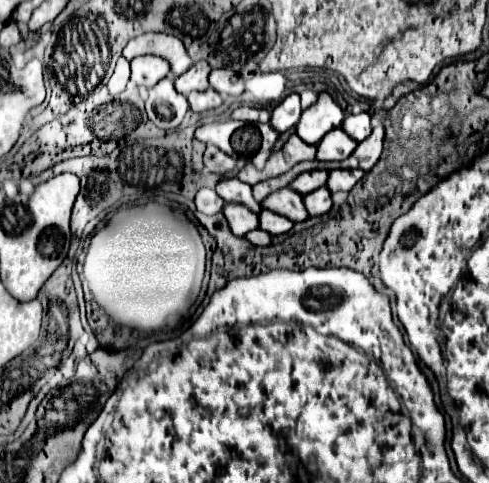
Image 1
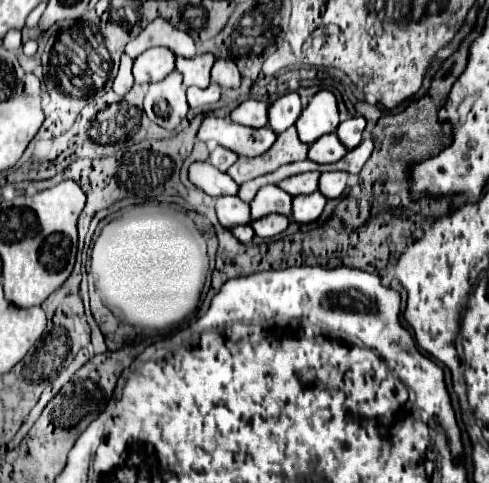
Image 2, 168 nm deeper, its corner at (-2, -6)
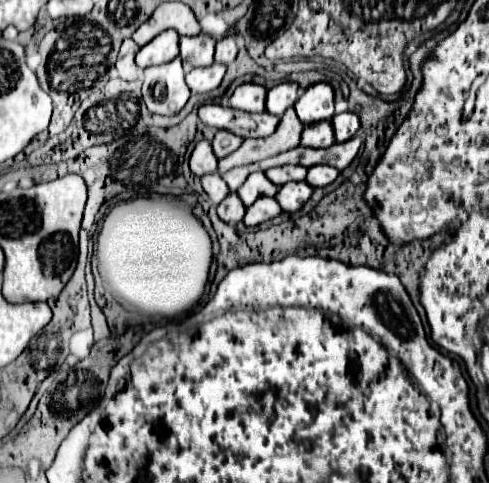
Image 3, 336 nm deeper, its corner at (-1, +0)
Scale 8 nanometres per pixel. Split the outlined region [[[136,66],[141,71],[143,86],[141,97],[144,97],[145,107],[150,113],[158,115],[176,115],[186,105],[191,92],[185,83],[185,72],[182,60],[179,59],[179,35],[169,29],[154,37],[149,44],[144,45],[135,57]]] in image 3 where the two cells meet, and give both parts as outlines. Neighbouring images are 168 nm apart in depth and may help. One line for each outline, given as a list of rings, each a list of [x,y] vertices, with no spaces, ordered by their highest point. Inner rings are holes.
[[[169,29],[138,50],[135,63],[142,71],[146,68],[168,64],[176,57],[179,57],[179,35]]]
[[[176,57],[168,64],[146,68],[141,71],[143,86],[141,97],[150,113],[176,115],[186,105],[191,92],[185,83],[183,63]]]

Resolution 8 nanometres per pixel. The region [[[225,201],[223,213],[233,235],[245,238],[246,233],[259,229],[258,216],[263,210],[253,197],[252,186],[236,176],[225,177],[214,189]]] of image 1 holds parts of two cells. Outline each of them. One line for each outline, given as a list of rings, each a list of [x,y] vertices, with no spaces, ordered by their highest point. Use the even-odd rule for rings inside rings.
[[[236,176],[225,177],[214,189],[225,203],[234,202],[236,204],[245,205],[259,216],[263,210],[262,204],[259,204],[253,197],[252,186],[243,183]]]
[[[234,202],[227,203],[222,211],[228,221],[229,228],[233,235],[245,238],[246,233],[259,229],[258,215],[252,213],[245,205]]]

